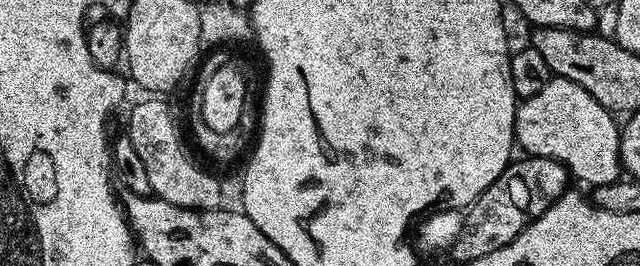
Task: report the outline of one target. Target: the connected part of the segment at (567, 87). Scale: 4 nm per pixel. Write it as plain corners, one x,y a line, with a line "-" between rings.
552,76
551,81
545,83
544,89
542,91
537,91
537,95
522,98
522,100
518,102
515,111
515,140
516,142
519,142
521,147
523,147
530,156
560,161
575,181
584,181
584,183
587,184
587,187
604,185
605,183
618,181
621,177
621,166
619,164
619,134
621,129
618,124
615,126
614,120
616,121
616,118
613,116
611,110
601,107
601,103
597,103
597,99
593,99
593,95
589,95
589,91
585,91
585,87
577,87
577,83
573,83
564,77

